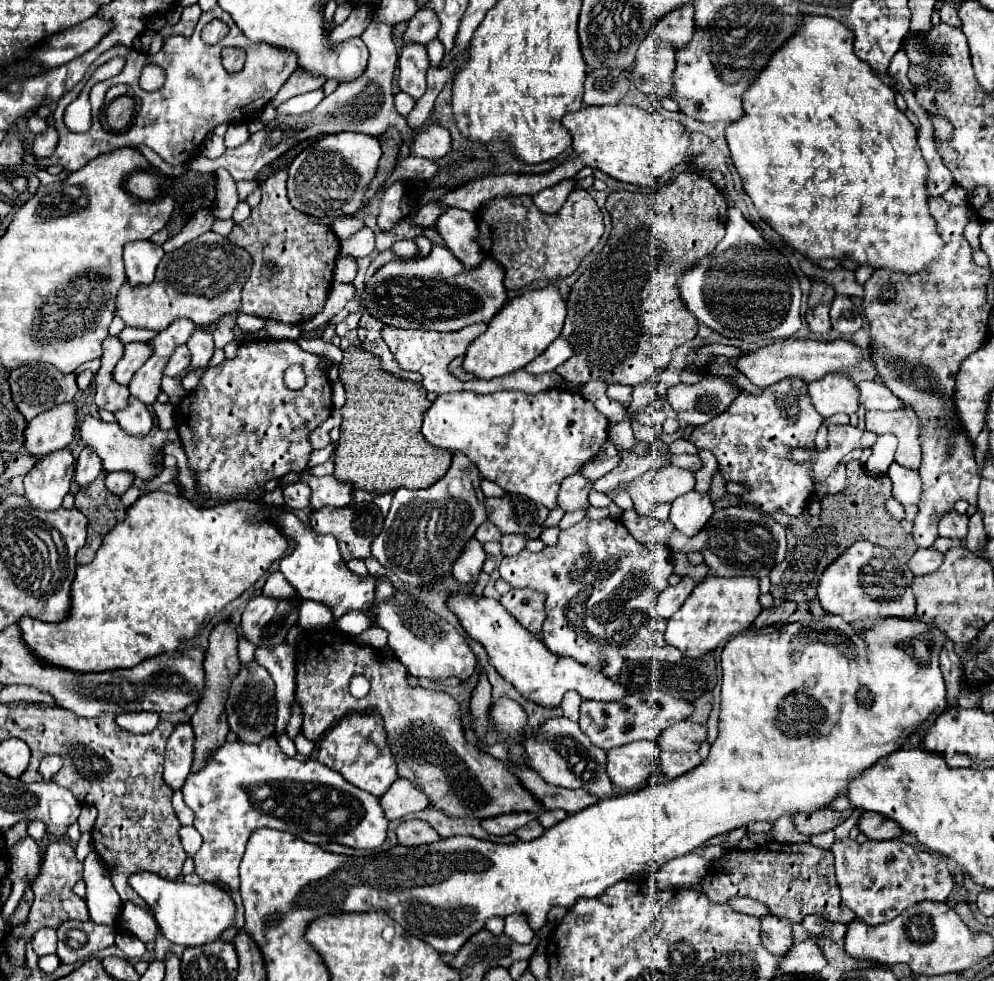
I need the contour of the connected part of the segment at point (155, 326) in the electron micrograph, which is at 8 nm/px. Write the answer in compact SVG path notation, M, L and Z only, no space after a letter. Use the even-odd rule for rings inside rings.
M214 231L200 235L178 251L166 253L158 265L154 283L146 287L130 287L126 281L116 295L116 315L128 327L162 331L174 319L184 317L196 325L214 323L222 313L236 313L242 285L246 283L246 267L250 275L252 257L232 245L226 237Z

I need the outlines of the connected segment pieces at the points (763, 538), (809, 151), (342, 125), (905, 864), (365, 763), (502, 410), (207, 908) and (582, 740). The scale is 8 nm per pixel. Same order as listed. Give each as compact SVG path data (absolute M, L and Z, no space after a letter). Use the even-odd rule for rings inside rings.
M726 507L726 509L718 509L710 517L710 523L694 537L684 537L676 531L670 545L672 549L676 547L678 551L684 553L700 551L712 575L718 577L748 575L762 579L772 571L774 565L778 565L784 559L786 535L784 535L784 527L766 513L758 513L748 507ZM678 539L680 539L680 547L678 547Z
M808 17L804 19L798 33L776 53L772 55L768 67L758 75L758 79L748 87L748 91L742 97L746 117L728 125L726 129L726 141L732 153L732 163L736 165L744 191L752 199L756 211L762 219L798 253L802 253L806 259L818 263L822 259L836 259L836 261L850 261L854 265L870 265L874 269L890 269L898 273L920 273L930 263L934 263L942 253L942 237L938 235L936 223L932 215L928 213L928 191L926 191L926 175L928 175L928 163L922 157L922 149L918 145L918 131L908 121L908 117L896 107L894 91L888 83L882 83L880 75L870 69L868 63L860 61L852 53L852 31L844 27L842 23L830 19L830 17Z
M370 23L368 29L362 33L362 41L368 45L368 51L370 51L368 69L362 77L358 77L350 83L340 83L338 89L332 95L324 97L322 103L312 113L300 115L300 117L290 117L290 115L276 117L274 121L266 123L262 131L250 135L250 139L244 145L240 145L236 149L226 149L226 153L218 159L208 159L202 155L194 157L188 163L188 167L194 171L200 171L200 173L212 173L218 167L224 167L226 171L230 171L234 181L254 181L266 165L270 165L274 159L278 159L288 149L296 147L296 143L300 143L300 141L314 139L314 137L320 137L326 133L340 133L340 131L358 131L358 133L368 133L368 135L378 137L390 125L394 125L402 133L402 141L406 141L410 145L412 157L424 157L424 159L436 161L436 159L444 157L446 153L450 153L450 133L444 127L430 125L422 131L422 135L414 135L414 131L406 123L406 117L396 115L396 111L394 111L392 73L396 67L398 51L392 41L392 25Z
M840 839L832 845L836 879L842 891L842 901L850 907L858 919L878 925L886 923L904 909L920 901L946 901L954 889L952 875L946 861L930 853L928 849L906 845L898 839L892 841L866 841L856 843L852 839Z
M378 713L346 715L340 719L320 741L318 741L318 761L326 763L330 769L338 771L348 783L364 789L376 797L384 795L390 785L398 779L392 753L388 749L386 731Z
M550 389L536 395L526 395L520 391L500 391L490 395L462 391L438 395L432 407L424 413L422 435L438 449L466 453L468 459L474 461L474 465L480 469L480 475L498 483L504 491L520 493L546 505L548 509L554 509L562 479L578 473L584 463L600 453L600 447L608 439L608 419L594 407L592 401L568 389Z
M134 873L130 875L130 885L154 911L162 935L172 943L184 947L206 945L216 941L236 919L236 903L230 891L214 883L188 885L184 881L162 879L160 875L154 873Z
M554 717L546 721L538 729L538 733L530 735L524 741L524 747L530 759L530 769L540 773L546 783L568 789L584 789L596 799L606 799L614 793L614 785L606 775L606 751L594 747L590 739L586 739L586 735L582 733L578 723L566 717Z

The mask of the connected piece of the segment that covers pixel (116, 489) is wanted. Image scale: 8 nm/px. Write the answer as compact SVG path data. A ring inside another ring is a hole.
M118 471L118 473L108 473L106 475L106 489L114 495L122 495L134 481L134 475L128 471Z

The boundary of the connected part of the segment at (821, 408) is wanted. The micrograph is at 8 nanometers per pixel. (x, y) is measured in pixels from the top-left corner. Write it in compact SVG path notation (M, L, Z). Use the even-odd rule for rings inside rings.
M830 373L824 379L808 383L808 395L822 417L832 417L836 413L854 415L858 411L856 383L844 373Z

